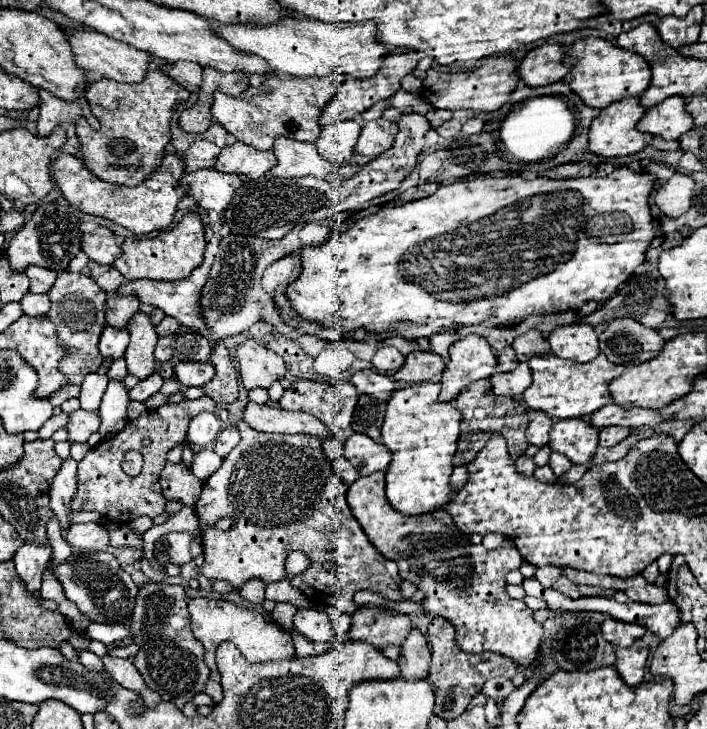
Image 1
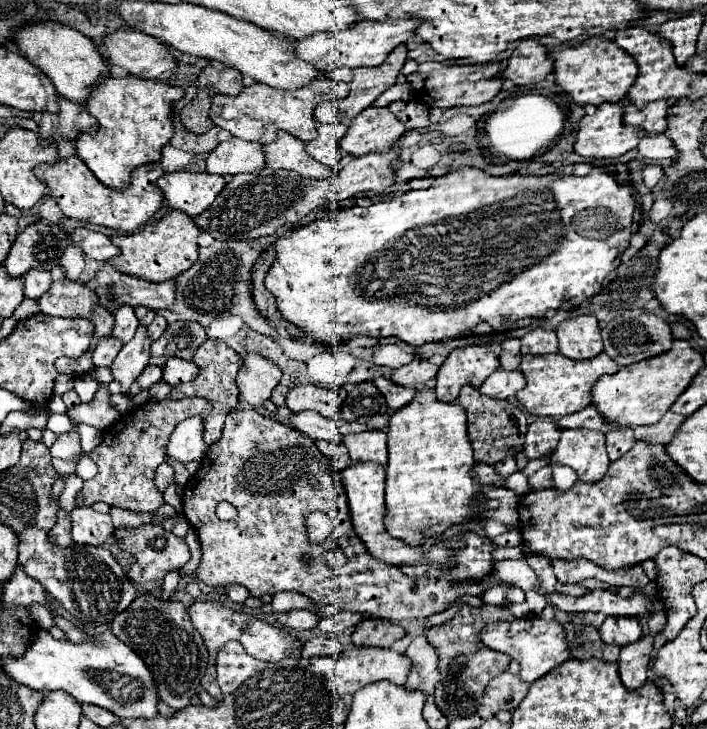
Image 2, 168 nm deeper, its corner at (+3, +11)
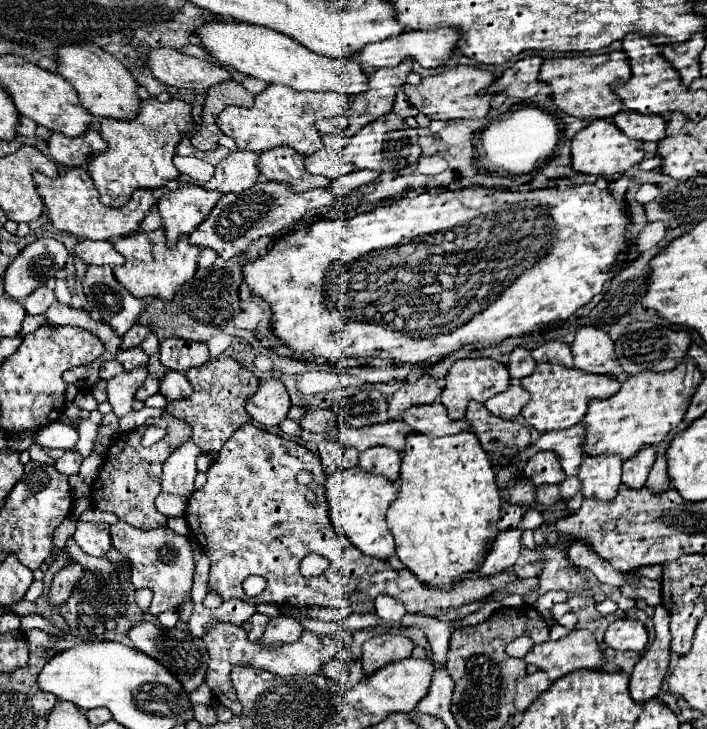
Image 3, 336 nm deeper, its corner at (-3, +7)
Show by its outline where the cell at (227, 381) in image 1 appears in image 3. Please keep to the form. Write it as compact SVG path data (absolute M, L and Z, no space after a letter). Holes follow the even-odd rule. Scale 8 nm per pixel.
M222 356L218 360L208 360L200 368L190 368L186 372L186 378L194 386L192 396L188 396L184 400L168 402L166 412L188 422L192 426L192 440L206 454L216 454L216 452L220 452L224 442L232 436L232 432L238 426L252 422L252 418L248 416L248 412L244 408L244 402L258 390L260 382L252 370L248 370L244 364L240 364L232 356Z

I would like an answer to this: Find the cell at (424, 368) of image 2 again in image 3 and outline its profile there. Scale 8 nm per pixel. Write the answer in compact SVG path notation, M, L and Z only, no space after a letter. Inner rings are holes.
M422 374L416 382L404 382L392 396L392 400L388 402L388 414L392 420L400 420L402 412L414 404L430 404L440 396L442 388L438 386L438 382L428 376Z

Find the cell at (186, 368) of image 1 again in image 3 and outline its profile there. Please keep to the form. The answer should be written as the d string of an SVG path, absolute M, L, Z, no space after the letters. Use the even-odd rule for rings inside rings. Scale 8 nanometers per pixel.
M168 372L160 382L160 394L168 400L188 398L192 394L192 384L188 384L186 374L182 372Z

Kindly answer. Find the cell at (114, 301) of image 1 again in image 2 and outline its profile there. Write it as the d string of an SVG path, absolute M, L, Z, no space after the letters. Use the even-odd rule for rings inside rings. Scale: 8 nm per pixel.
M122 306L118 308L118 312L114 314L116 324L114 324L114 336L118 336L118 340L122 344L126 344L128 340L134 338L136 328L138 328L138 320L134 316L134 310L130 306Z

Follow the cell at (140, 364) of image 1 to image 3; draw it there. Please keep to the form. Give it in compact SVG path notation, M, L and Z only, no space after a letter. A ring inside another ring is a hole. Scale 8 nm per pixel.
M146 364L144 366L136 366L128 372L122 372L118 376L114 376L112 380L108 380L108 402L114 408L116 416L126 416L132 410L132 402L134 402L134 394L136 390L144 384L148 376Z

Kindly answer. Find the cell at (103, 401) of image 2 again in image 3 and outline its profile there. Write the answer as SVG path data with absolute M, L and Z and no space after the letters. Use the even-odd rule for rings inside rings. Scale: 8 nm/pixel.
M52 422L48 424L48 428L42 428L42 432L38 432L36 440L42 448L74 448L78 442L78 430L74 426L66 426L62 422Z

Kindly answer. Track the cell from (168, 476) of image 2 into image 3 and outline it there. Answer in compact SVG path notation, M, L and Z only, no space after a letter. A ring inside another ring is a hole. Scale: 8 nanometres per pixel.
M160 492L160 496L156 498L156 508L164 514L164 516L182 516L186 510L186 500L180 496L172 496L166 492Z

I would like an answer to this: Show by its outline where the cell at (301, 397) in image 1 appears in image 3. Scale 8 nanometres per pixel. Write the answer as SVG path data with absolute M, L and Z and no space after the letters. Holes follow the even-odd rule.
M316 408L316 410L308 410L302 420L300 420L300 426L304 430L310 430L310 432L328 432L328 430L334 430L336 428L336 416L338 412L334 408Z

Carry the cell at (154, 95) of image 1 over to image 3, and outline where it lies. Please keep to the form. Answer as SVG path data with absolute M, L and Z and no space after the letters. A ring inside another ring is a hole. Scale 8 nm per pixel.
M148 98L148 100L142 100L140 102L140 112L134 120L114 120L114 118L102 118L100 122L100 134L104 136L104 140L108 142L108 150L106 152L100 152L96 156L92 156L88 160L88 172L94 180L94 186L98 188L100 192L100 202L106 204L106 206L124 206L132 192L136 188L160 188L164 186L168 180L174 180L178 178L178 170L174 168L172 164L172 158L174 158L174 150L176 150L176 144L182 140L184 134L188 134L194 126L192 118L190 118L190 112L192 112L192 104L184 102L184 100L168 100L168 102L160 102L156 98Z

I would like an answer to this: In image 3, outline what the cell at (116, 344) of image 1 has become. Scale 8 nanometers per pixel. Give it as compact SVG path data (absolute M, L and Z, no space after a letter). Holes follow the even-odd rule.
M108 360L108 362L104 362L104 364L100 366L100 378L110 380L112 376L120 374L122 370L124 370L124 368L122 368L122 364L120 364L118 360Z

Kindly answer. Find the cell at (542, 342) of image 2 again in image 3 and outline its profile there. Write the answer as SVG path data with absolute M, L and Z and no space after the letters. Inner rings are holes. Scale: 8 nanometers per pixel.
M546 342L532 350L532 358L536 362L552 362L552 364L568 366L568 368L574 366L570 346L566 342Z

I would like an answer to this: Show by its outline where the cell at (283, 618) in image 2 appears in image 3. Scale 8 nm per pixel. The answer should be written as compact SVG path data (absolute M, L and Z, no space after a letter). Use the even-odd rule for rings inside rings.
M276 616L266 626L266 632L260 638L260 642L264 642L264 644L296 642L302 636L302 632L304 632L304 626L300 624L298 618L292 618L292 616Z

